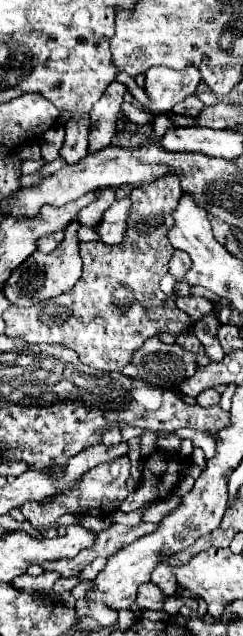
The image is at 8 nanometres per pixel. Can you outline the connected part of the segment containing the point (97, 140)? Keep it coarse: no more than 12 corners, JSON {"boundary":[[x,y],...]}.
{"boundary":[[113,82],[91,110],[89,154],[115,136],[115,122],[127,92]]}

